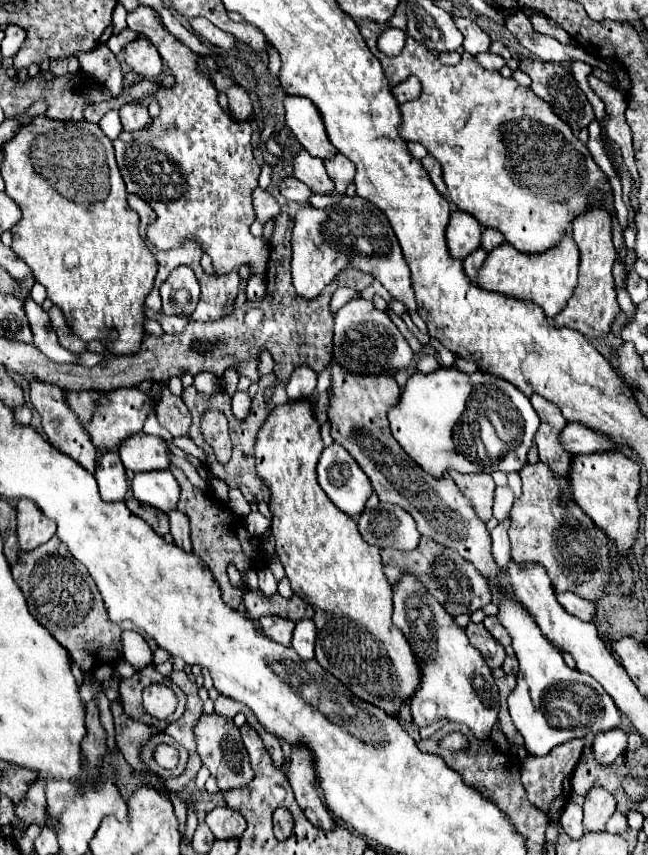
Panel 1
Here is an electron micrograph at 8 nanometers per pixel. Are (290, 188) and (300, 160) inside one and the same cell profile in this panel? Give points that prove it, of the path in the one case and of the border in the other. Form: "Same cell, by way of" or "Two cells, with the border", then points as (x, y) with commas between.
Two cells, with the border (292, 176), (299, 179), (299, 181), (302, 181), (305, 185), (308, 185), (312, 189), (312, 193)

